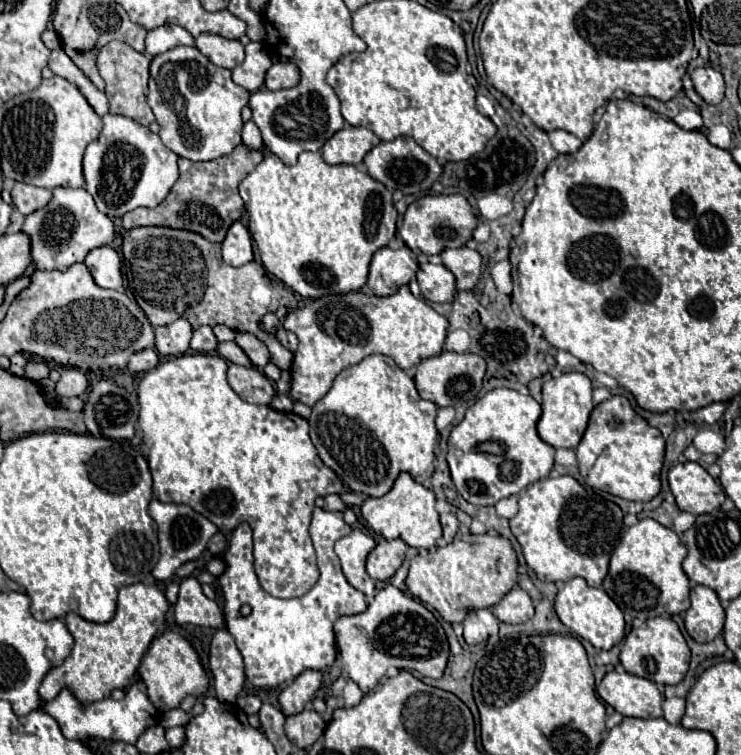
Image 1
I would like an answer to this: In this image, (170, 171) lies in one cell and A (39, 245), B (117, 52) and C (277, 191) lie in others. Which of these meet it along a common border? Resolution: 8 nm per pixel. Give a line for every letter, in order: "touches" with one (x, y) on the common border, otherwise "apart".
A: touches (95, 204)
B: touches (128, 117)
C: apart

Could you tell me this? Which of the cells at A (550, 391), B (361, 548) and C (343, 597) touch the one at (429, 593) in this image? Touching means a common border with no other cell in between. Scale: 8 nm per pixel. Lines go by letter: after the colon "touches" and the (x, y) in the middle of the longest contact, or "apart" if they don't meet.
A: apart
B: apart
C: apart

